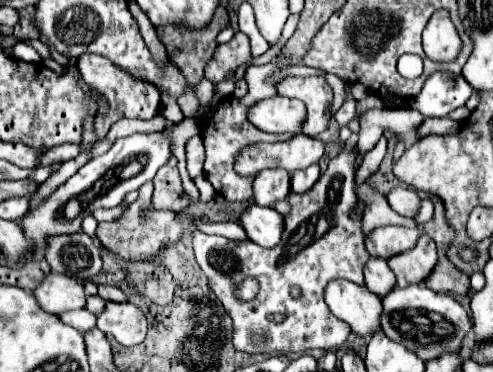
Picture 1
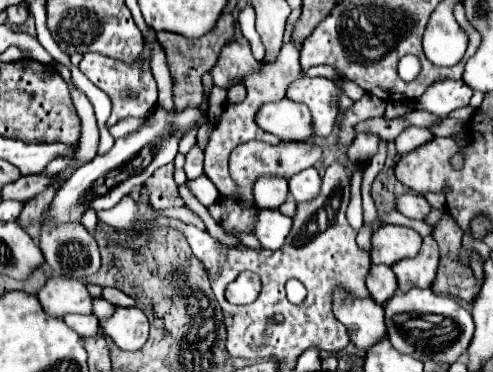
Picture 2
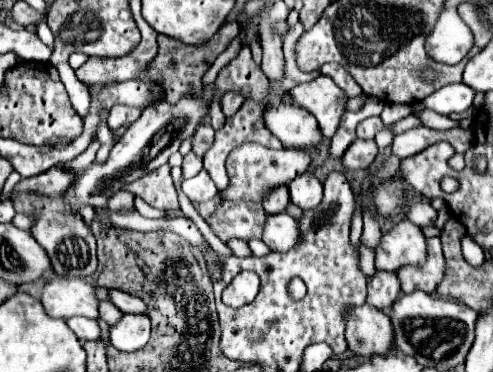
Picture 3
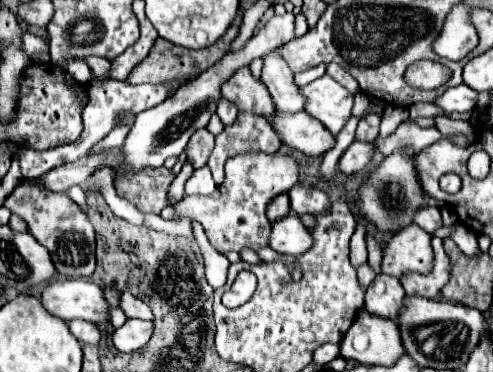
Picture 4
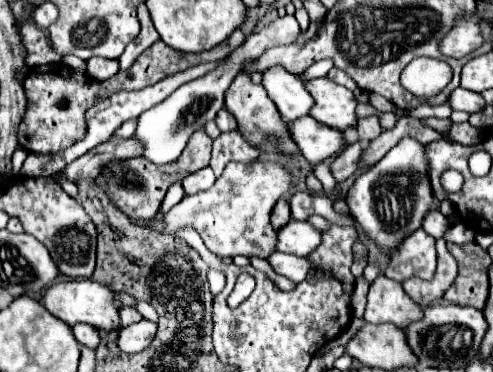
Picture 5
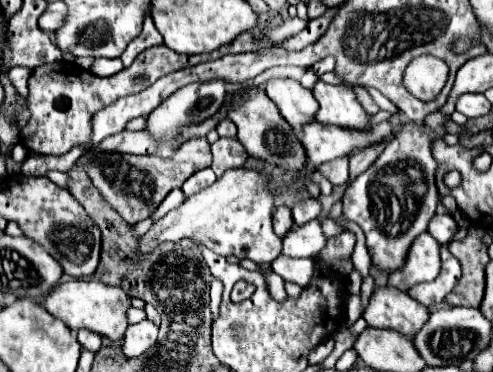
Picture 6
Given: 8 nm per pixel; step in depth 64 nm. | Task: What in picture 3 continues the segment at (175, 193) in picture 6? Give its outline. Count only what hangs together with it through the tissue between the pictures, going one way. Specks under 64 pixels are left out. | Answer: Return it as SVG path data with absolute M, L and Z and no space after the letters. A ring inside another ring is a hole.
M186 154L184 156L184 162L182 162L182 178L192 178L196 176L196 172L202 170L202 160L198 156L192 156L192 154Z

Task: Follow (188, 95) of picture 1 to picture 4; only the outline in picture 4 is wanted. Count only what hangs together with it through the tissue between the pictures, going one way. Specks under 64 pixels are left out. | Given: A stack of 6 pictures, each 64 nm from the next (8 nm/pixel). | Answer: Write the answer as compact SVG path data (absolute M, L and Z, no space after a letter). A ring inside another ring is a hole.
M232 24L232 28L228 28L228 32L224 34L224 38L220 38L212 48L204 48L204 50L188 50L188 48L180 48L174 44L168 44L168 40L158 38L156 44L152 46L150 54L130 72L130 76L126 78L128 84L156 84L156 82L170 82L170 80L188 80L190 76L196 78L200 72L208 70L212 64L216 64L224 54L230 52L230 44L232 40L238 36L238 26Z

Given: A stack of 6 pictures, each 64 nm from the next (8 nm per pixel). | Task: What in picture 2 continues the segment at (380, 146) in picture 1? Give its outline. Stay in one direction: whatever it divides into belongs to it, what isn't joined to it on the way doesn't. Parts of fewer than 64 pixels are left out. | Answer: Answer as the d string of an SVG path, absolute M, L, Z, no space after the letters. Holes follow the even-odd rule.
M356 172L352 176L352 200L348 206L348 222L350 226L358 232L362 226L362 200L360 200L360 182L362 182L362 172Z

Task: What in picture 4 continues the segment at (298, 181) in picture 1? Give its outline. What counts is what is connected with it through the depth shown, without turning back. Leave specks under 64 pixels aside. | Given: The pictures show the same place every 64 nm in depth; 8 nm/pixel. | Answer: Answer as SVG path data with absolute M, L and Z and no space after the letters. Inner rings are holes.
M296 184L292 188L292 192L288 192L290 196L290 208L296 216L302 214L326 214L330 212L330 198L318 190L316 186L310 184Z

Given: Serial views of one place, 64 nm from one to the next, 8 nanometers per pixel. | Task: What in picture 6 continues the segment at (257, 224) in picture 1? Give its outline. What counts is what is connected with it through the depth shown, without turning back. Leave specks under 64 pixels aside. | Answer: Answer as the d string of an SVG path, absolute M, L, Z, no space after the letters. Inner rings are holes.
M312 220L304 226L296 226L288 236L284 238L284 256L290 258L316 258L320 250L326 246L328 238L322 232L322 226L318 220Z

